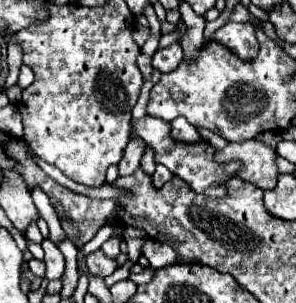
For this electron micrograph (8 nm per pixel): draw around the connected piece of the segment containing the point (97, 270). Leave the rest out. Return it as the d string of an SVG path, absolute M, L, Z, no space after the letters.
M101 249L93 251L87 255L87 267L91 275L99 275L99 277L107 277L117 269L117 259L111 259L107 255L103 255Z

